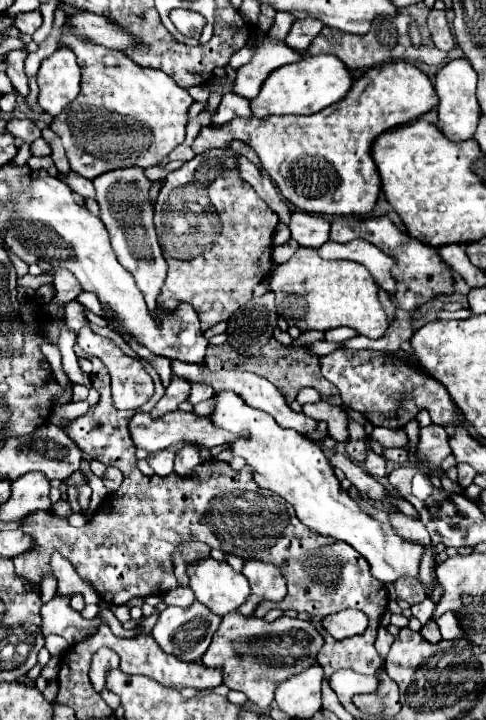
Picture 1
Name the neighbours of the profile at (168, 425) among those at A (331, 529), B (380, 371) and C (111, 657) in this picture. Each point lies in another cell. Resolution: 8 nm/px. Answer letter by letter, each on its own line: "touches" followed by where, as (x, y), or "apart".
A: touches (223, 429)
B: apart
C: apart

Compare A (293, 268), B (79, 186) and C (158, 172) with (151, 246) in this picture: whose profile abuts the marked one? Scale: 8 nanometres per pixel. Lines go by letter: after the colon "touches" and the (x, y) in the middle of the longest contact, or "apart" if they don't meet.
A: apart
B: touches (94, 189)
C: touches (148, 177)

